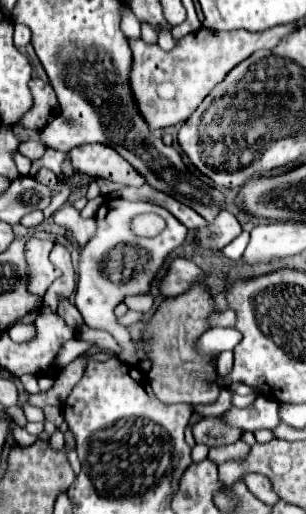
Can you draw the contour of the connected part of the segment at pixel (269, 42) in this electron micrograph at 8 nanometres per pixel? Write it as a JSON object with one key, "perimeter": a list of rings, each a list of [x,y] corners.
{"perimeter":[[[275,26],[265,32],[229,30],[215,32],[201,28],[181,40],[171,52],[163,52],[159,44],[145,44],[141,38],[129,40],[133,52],[131,64],[131,92],[135,104],[139,104],[139,114],[147,120],[151,130],[183,124],[191,112],[203,102],[203,98],[219,84],[223,78],[255,50],[273,48],[281,36],[289,32],[287,26]]]}

